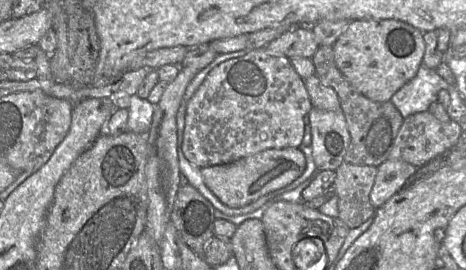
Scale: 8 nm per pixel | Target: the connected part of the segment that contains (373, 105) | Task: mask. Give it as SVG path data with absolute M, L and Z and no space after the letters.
M319 46L311 59L320 81L325 86L333 88L339 97L350 135L344 162L355 165L379 166L388 159L394 145L394 140L404 120L401 113L390 100L385 102L372 101L355 90L338 69L334 59L333 46Z

